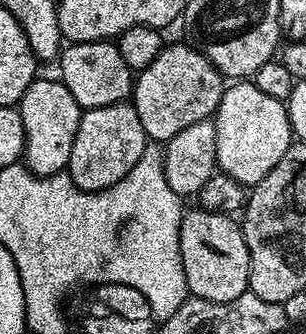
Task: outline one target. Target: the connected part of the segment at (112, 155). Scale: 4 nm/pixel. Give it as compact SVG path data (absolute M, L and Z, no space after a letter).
M132 103L89 108L78 122L78 134L74 134L74 146L70 149L66 175L83 192L101 192L114 186L119 180L126 178L130 170L134 170L134 162L142 158L145 147L146 137L142 130L142 122Z

